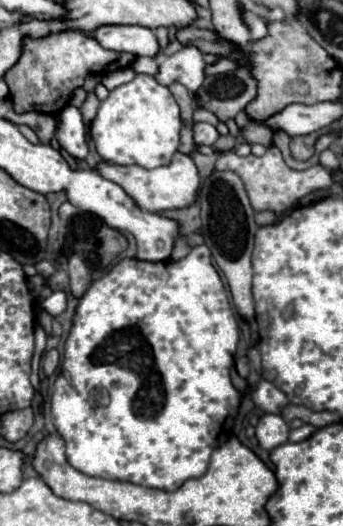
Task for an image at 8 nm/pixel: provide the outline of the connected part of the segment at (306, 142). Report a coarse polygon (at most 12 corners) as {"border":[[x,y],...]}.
{"border":[[325,131],[295,137],[293,155],[309,159],[315,137]]}

